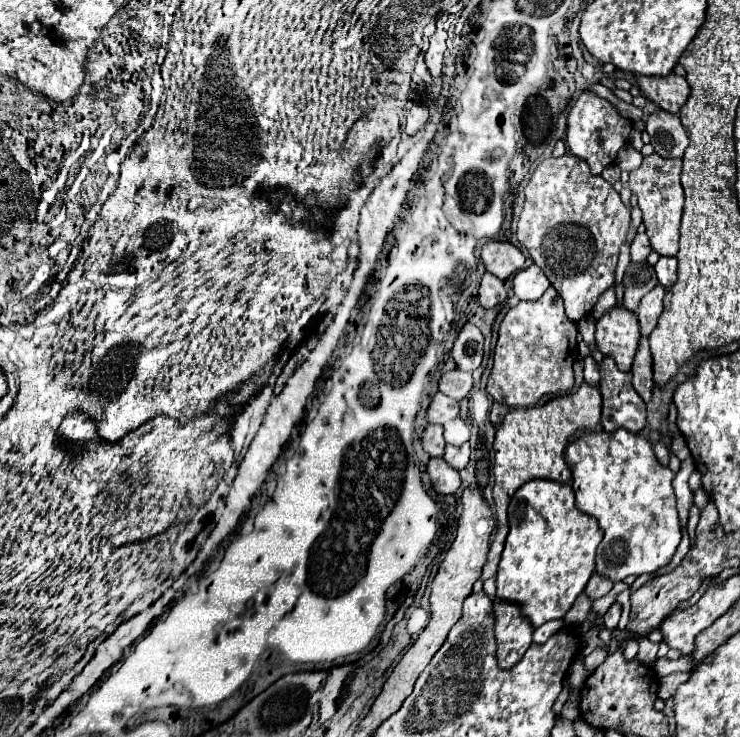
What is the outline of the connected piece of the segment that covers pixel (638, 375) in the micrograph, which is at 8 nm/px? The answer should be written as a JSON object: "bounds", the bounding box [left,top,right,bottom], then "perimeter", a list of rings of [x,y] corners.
{"bounds":[632,337,652,403],"perimeter":[[[646,337],[640,339],[640,347],[632,363],[632,385],[646,403],[652,399],[652,355]]]}

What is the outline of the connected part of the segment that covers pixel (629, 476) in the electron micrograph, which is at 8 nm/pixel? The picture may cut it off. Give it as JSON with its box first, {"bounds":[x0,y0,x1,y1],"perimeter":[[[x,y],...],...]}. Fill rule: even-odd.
{"bounds":[566,429,680,582],"perimeter":[[[616,429],[614,433],[584,433],[566,447],[566,463],[572,471],[576,509],[596,517],[604,533],[596,553],[596,575],[619,582],[631,575],[652,574],[671,561],[680,539],[676,495],[672,489],[674,473],[658,463],[652,445],[642,435],[630,433],[626,429]]]}

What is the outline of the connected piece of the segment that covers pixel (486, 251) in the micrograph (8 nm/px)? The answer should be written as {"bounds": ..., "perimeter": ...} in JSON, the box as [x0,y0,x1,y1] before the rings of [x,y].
{"bounds":[482,241,524,281],"perimeter":[[[488,241],[482,247],[482,261],[486,265],[486,271],[496,275],[498,279],[506,281],[514,273],[518,273],[524,265],[522,251],[512,243],[500,243],[500,241]]]}

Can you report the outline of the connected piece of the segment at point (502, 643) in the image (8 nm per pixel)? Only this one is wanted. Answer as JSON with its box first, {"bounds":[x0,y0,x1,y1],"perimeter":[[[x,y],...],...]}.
{"bounds":[494,601,534,669],"perimeter":[[[496,601],[494,613],[496,613],[494,629],[496,629],[496,641],[498,641],[498,649],[496,649],[498,667],[510,669],[512,665],[516,665],[516,661],[506,661],[506,657],[510,653],[516,653],[516,657],[522,659],[526,649],[532,645],[534,627],[514,603]]]}

